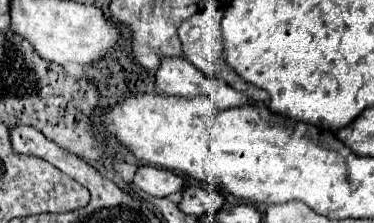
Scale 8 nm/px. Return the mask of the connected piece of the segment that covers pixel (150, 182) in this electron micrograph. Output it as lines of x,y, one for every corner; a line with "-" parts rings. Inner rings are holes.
155,166
137,168
133,184
151,196
171,196
171,194
183,190
181,176
177,176
165,168
155,168

